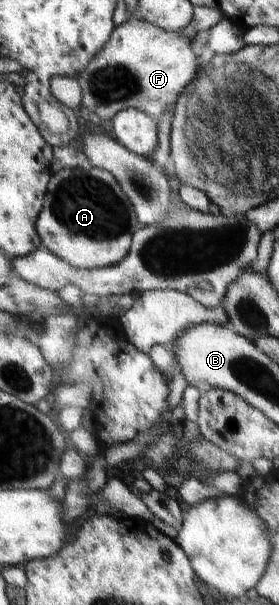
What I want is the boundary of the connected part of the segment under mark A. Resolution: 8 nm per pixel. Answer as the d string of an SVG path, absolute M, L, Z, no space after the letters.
M93 166L87 170L72 168L54 173L35 223L42 246L78 269L119 264L128 255L134 232L139 229L134 206L115 177Z

